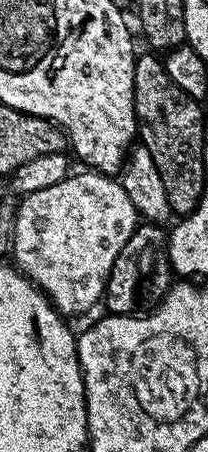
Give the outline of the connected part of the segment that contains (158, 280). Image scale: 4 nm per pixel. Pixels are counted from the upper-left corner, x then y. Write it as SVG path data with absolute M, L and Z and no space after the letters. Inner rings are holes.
M139 223L132 238L116 254L104 293L105 311L115 316L132 316L153 309L172 287L170 259L166 257L167 233L157 223Z

